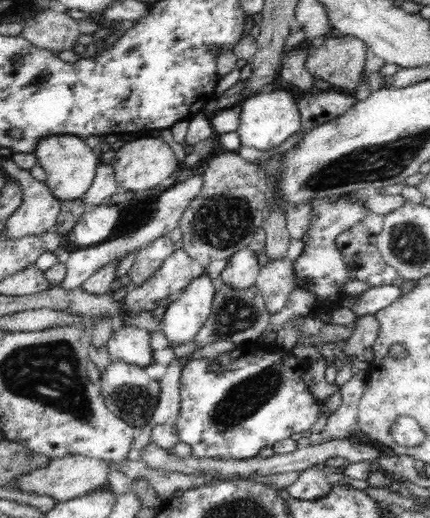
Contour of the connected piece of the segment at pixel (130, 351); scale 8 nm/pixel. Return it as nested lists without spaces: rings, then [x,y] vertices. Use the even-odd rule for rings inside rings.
[[[121,324],[106,344],[108,360],[122,361],[139,368],[153,364],[150,333],[135,326]]]

